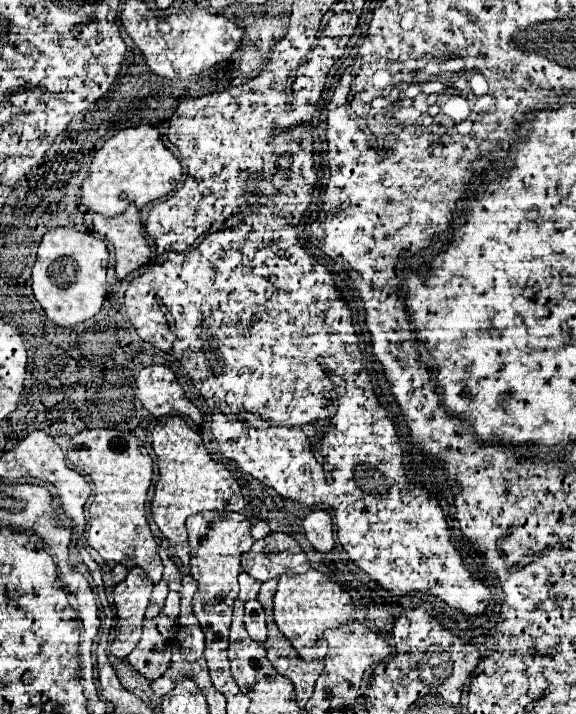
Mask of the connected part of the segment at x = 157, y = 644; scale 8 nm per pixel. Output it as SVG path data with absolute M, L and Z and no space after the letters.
M155 624L143 626L143 636L135 646L135 650L127 656L127 662L147 680L159 678L169 668L171 646L167 640L163 640Z

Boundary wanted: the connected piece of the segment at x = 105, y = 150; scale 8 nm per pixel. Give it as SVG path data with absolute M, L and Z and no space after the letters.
M141 122L137 126L119 130L101 146L101 150L97 150L81 186L81 202L103 216L117 216L127 208L129 202L133 202L137 208L143 208L151 200L159 200L173 192L181 172L179 160L163 144L157 128L149 122Z

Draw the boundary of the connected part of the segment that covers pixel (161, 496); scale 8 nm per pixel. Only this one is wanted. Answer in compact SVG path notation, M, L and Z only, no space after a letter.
M167 416L153 428L153 450L157 454L159 482L155 486L151 514L171 546L187 544L186 521L191 514L201 510L243 512L245 500L239 482L227 470L227 466L209 456L203 438L185 422L183 416Z

